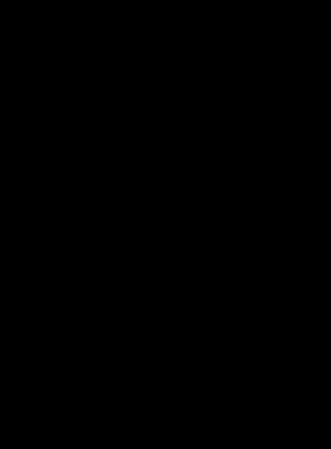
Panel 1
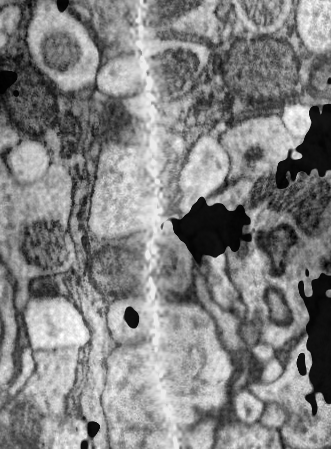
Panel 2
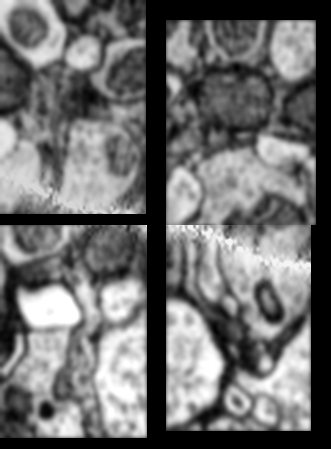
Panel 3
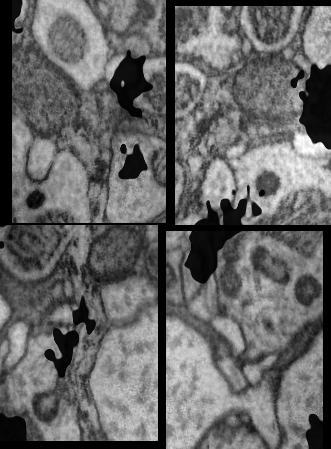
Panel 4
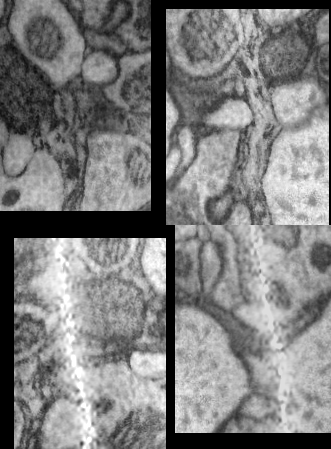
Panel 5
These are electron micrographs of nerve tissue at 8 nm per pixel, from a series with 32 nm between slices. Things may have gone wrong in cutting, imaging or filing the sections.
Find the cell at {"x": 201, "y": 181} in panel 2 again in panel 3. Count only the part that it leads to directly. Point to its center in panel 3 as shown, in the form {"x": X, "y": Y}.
{"x": 182, "y": 199}

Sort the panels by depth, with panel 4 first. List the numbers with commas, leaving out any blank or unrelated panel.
4, 5, 3, 2

